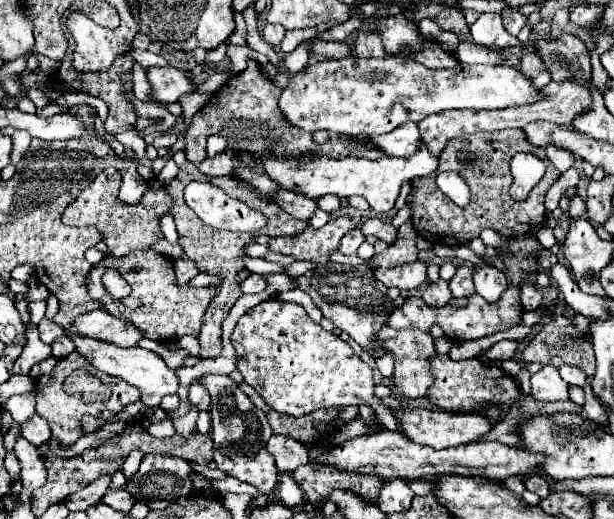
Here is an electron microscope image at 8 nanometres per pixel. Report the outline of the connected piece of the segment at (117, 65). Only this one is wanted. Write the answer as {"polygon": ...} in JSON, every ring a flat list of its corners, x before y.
{"polygon":[[66,33,66,38,68,39,68,49,65,53,63,60,61,60,61,68,59,72,55,72,51,78,59,78,59,82,67,84,69,88,73,88,75,92,87,92,87,94,93,94,93,96,99,96,107,106,109,106,109,114,107,114,107,120,105,120,105,130,109,134,119,134,119,132,125,132,129,128,134,128,137,122,137,116,135,113,135,106,131,102,131,98,127,98,127,92,123,88,123,76,125,72,131,72,131,68,135,66,135,60,133,56,127,52,123,56,117,56,117,60,107,68,107,70,101,70,101,72,93,72,93,74,75,74,72,67,72,51,75,49,75,41,73,37]]}

